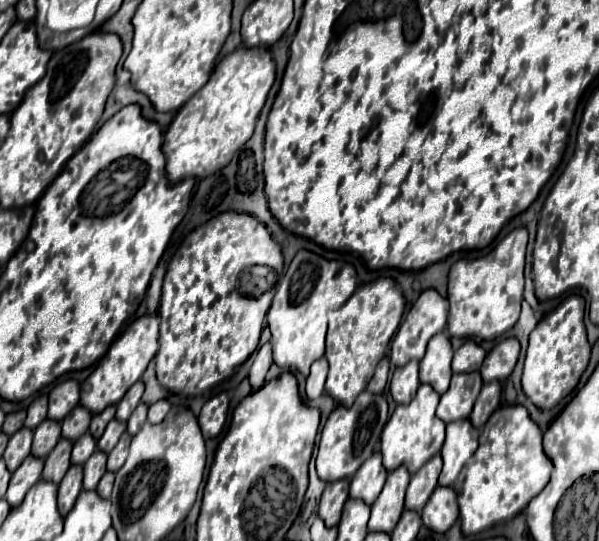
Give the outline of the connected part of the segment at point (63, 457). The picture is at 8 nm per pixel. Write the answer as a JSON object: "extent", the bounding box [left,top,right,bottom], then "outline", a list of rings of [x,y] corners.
{"extent":[42,438,72,484],"outline":[[[62,438],[60,444],[56,444],[56,448],[44,460],[42,478],[48,482],[54,482],[54,484],[60,484],[60,480],[64,478],[64,474],[70,468],[70,452],[72,452],[72,442]]]}

